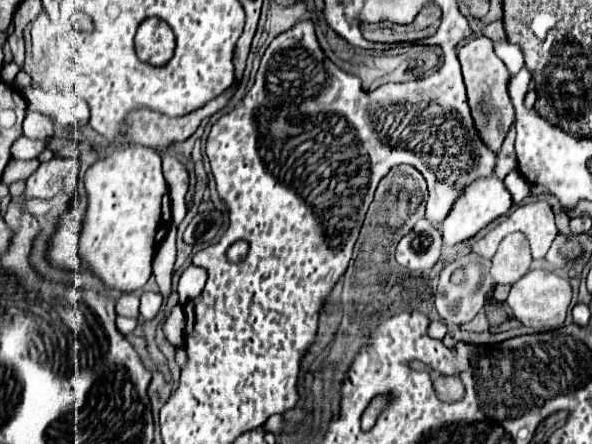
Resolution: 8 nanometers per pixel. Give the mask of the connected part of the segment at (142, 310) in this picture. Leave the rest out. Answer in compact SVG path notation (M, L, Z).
M143 292L143 296L141 296L141 306L139 306L139 314L141 314L141 318L153 318L153 316L159 312L161 302L163 302L161 294Z

